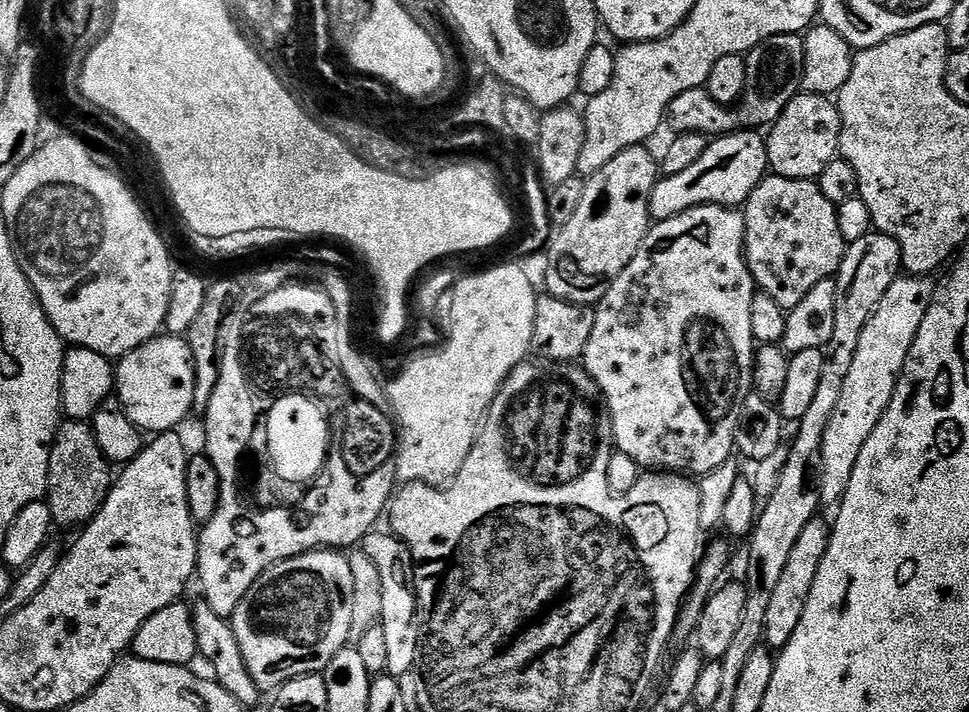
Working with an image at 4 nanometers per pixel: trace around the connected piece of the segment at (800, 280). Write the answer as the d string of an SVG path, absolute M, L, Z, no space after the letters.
M769 174L760 181L760 185L750 194L742 206L744 214L744 258L752 281L763 295L769 296L786 310L798 306L814 286L823 280L835 277L844 257L845 243L842 234L838 234L838 216L836 205L822 194L816 180L795 180Z

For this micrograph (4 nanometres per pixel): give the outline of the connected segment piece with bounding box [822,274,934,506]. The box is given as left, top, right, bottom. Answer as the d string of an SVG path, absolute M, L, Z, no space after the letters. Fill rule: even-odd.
M901 274L896 277L890 290L882 294L882 302L878 302L870 322L866 322L850 362L850 374L846 374L838 402L824 428L822 500L825 505L839 505L846 494L858 454L862 454L866 438L874 434L874 426L878 426L882 414L886 414L886 406L890 406L890 398L894 398L896 384L900 381L904 363L922 326L922 318L926 318L933 291L934 284L929 277Z

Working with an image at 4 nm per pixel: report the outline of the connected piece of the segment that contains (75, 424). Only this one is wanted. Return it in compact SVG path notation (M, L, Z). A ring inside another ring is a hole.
M65 419L56 429L56 441L50 450L48 467L48 494L46 503L57 529L72 528L75 524L87 525L100 512L112 491L114 472L102 454L92 433L91 423Z

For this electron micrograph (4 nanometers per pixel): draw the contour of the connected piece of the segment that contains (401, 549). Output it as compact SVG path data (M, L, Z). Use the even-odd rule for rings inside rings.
M373 530L364 535L362 550L380 575L382 582L382 610L378 627L386 634L386 658L390 662L401 660L404 666L417 663L422 635L421 621L416 621L416 596L408 589L408 576L404 573L404 563L409 563L410 553L403 540L391 531Z

